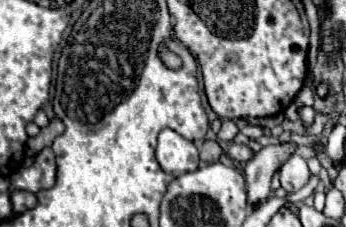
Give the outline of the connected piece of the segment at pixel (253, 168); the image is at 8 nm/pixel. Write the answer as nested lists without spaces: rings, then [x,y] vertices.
[[[284,142],[280,146],[266,146],[250,162],[246,162],[244,178],[250,210],[256,210],[270,198],[270,178],[292,156],[292,150],[294,144],[290,142]]]

